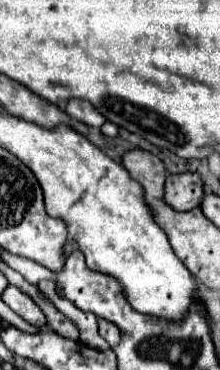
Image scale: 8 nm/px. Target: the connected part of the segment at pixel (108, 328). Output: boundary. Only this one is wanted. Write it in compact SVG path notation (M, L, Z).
M99 320L99 334L109 342L111 348L119 344L119 328L107 320Z

